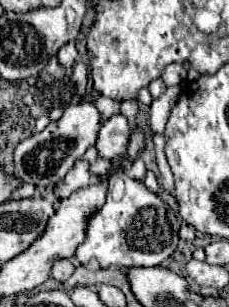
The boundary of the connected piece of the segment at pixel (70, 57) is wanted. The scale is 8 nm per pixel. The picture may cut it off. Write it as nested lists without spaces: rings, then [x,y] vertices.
[[[67,43],[59,49],[57,53],[57,59],[63,67],[73,67],[75,61],[77,61],[77,49],[75,49],[75,43]]]

